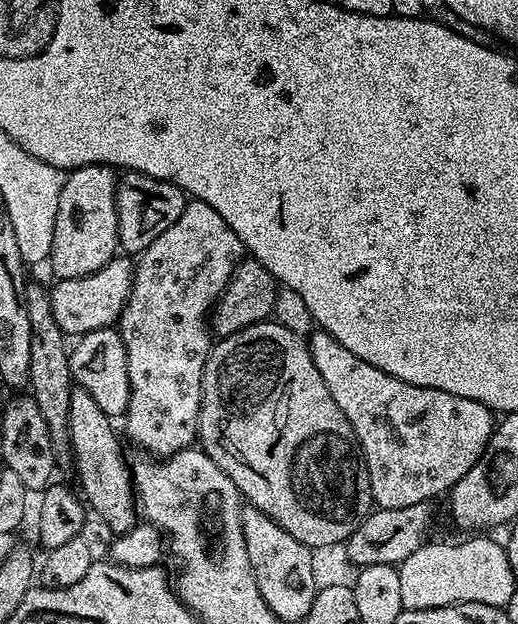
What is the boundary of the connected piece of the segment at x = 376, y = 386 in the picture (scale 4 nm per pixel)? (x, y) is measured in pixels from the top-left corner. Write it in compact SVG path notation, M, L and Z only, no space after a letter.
M322 331L310 334L307 341L333 395L333 403L345 411L345 419L359 440L359 451L367 464L372 502L380 509L413 507L413 503L434 502L446 494L481 459L495 432L497 417L492 410L473 399L449 395L433 387L405 383L369 363L357 359Z

